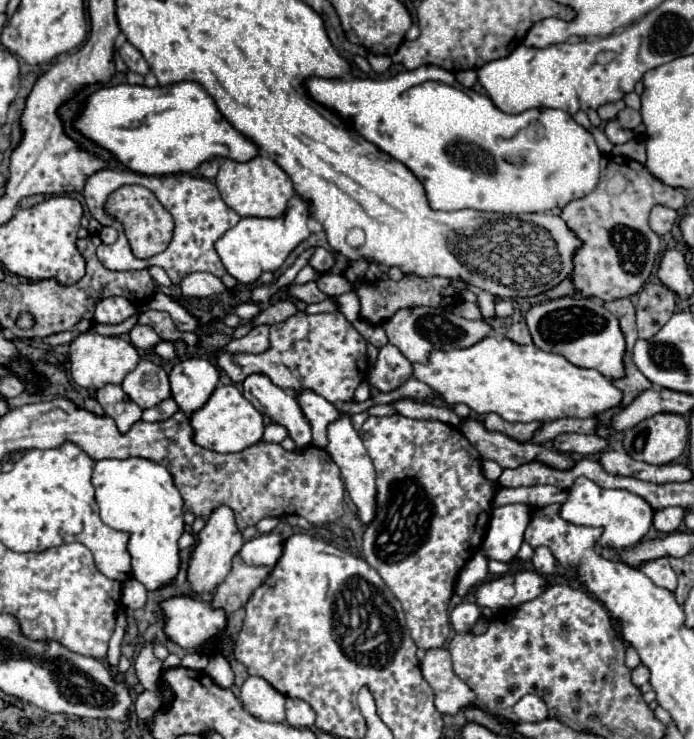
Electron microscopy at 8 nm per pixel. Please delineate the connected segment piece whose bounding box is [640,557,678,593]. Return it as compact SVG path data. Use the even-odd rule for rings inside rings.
M666 557L642 565L640 571L642 571L646 577L650 577L658 587L664 587L664 589L668 589L668 591L672 591L672 593L676 591L678 579L676 579L676 573L672 571L672 567L670 567L670 563L668 563Z

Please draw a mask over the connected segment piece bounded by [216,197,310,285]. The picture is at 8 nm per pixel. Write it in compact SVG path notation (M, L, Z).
M300 197L290 199L290 209L278 219L260 219L260 217L242 217L240 223L232 229L228 229L218 241L216 241L216 253L222 259L222 265L226 271L242 285L250 285L258 281L258 277L264 271L276 271L286 257L292 253L292 249L310 237L310 231L306 227L308 223L308 205Z

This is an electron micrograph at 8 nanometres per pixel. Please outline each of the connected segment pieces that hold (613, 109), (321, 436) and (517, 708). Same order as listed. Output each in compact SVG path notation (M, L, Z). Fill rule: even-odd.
M624 101L608 103L608 105L602 105L602 107L598 109L598 115L600 115L600 119L602 119L602 121L612 121L612 119L616 119L616 117L618 117L618 113L620 113L624 107L626 107L626 105L624 105Z
M304 391L298 397L298 403L302 407L302 413L306 415L310 427L312 427L312 445L316 447L326 447L328 445L328 435L326 435L326 427L336 421L336 417L340 417L336 405L328 403L324 397L312 393L312 391Z
M526 695L526 697L522 697L512 707L512 713L514 713L514 717L518 721L528 721L528 723L548 719L548 709L546 709L544 701L538 695Z

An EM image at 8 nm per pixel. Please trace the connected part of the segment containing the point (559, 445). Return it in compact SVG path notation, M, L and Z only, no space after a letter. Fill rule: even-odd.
M562 433L552 441L552 447L562 453L580 453L580 455L592 455L600 453L608 445L606 439L598 435L580 435L580 433Z

